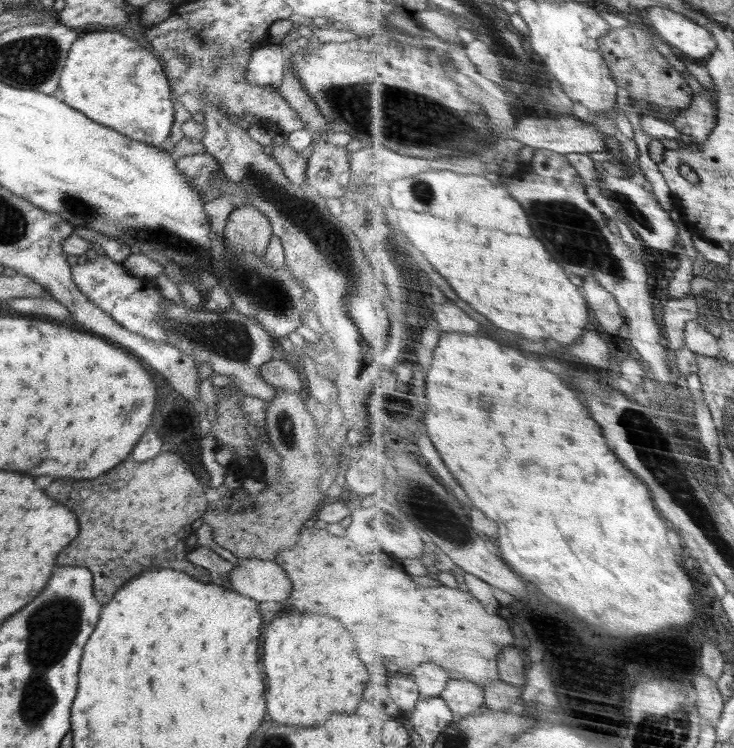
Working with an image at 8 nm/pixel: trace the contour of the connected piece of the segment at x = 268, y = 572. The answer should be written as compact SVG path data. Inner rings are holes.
M238 558L239 563L229 574L232 589L249 596L256 603L285 603L293 584L286 571L272 560Z

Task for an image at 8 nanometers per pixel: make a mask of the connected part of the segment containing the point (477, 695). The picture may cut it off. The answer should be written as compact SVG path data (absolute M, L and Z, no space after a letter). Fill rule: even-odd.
M452 679L441 697L450 705L455 720L460 721L486 707L487 688L467 679Z

